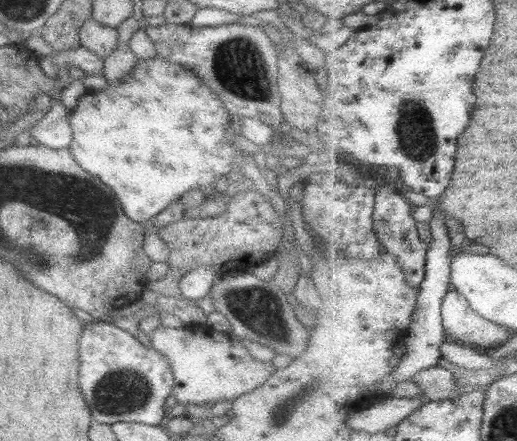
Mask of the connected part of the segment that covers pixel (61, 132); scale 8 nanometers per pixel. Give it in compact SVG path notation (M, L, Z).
M50 99L49 111L42 116L38 124L28 129L28 137L32 140L31 143L44 145L53 149L61 149L68 146L70 140L72 140L72 131L70 131L68 117L66 116L66 108L62 105L62 102L59 99Z

